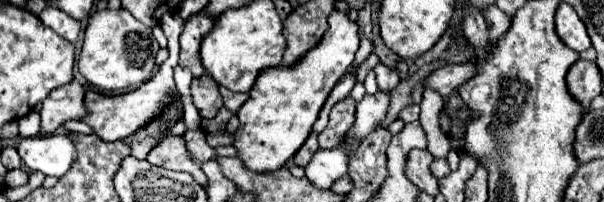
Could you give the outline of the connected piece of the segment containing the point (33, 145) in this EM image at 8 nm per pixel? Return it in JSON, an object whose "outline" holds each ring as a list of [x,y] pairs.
{"outline":[[[61,134],[23,138],[17,146],[17,152],[29,170],[39,170],[45,176],[57,178],[69,172],[77,158],[77,150],[71,144],[71,138]]]}

